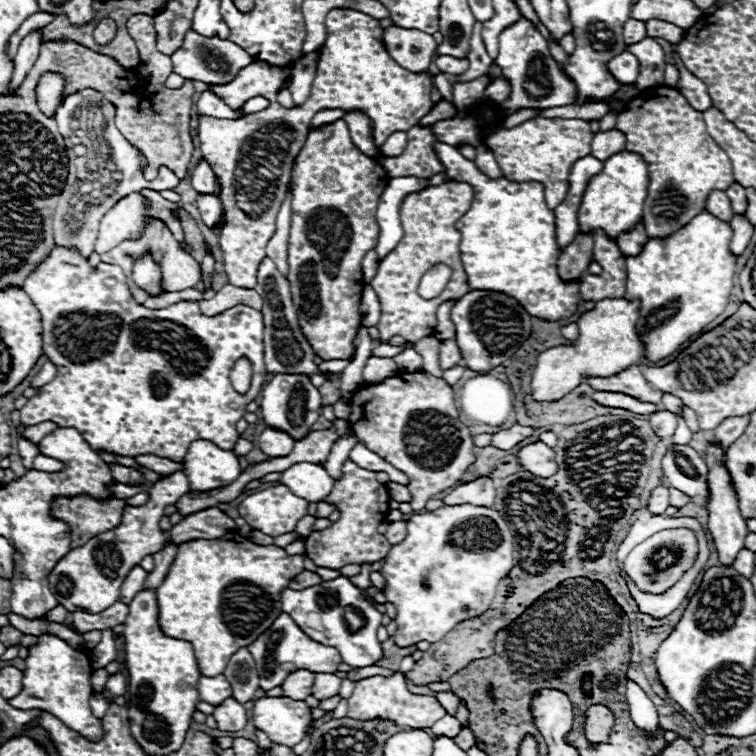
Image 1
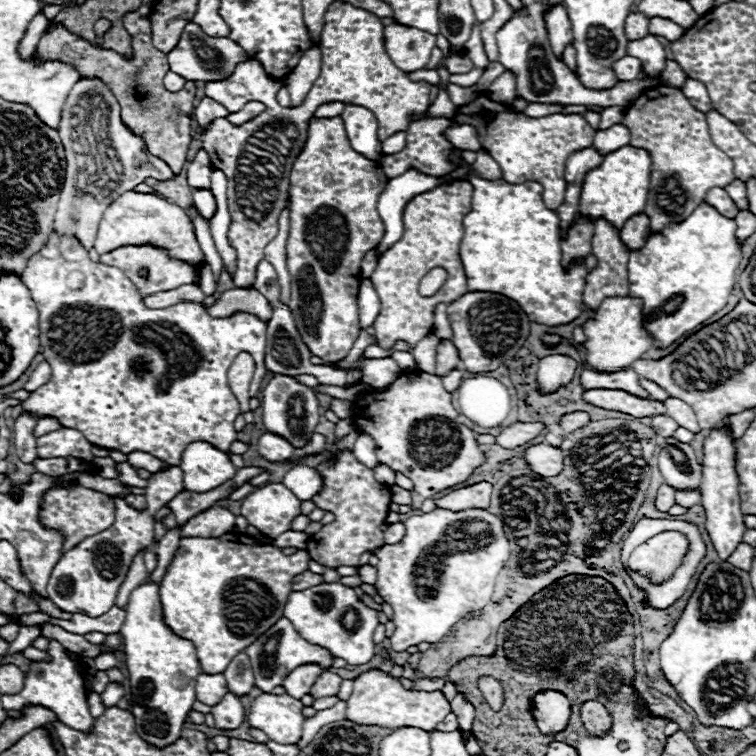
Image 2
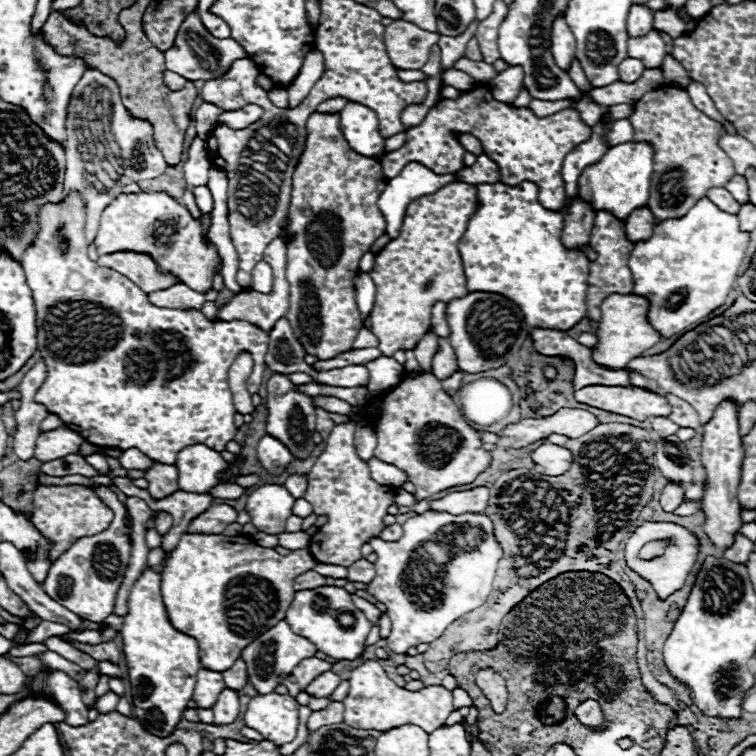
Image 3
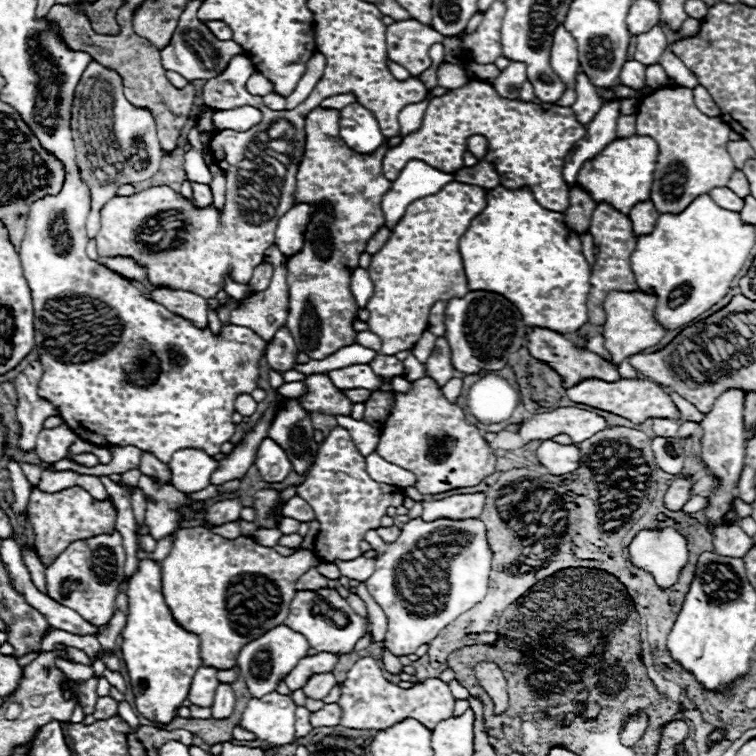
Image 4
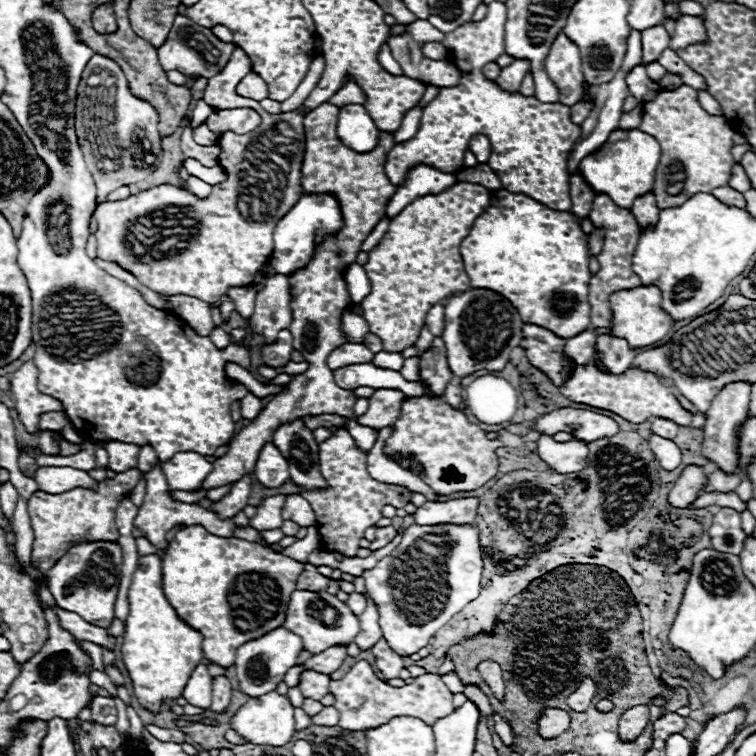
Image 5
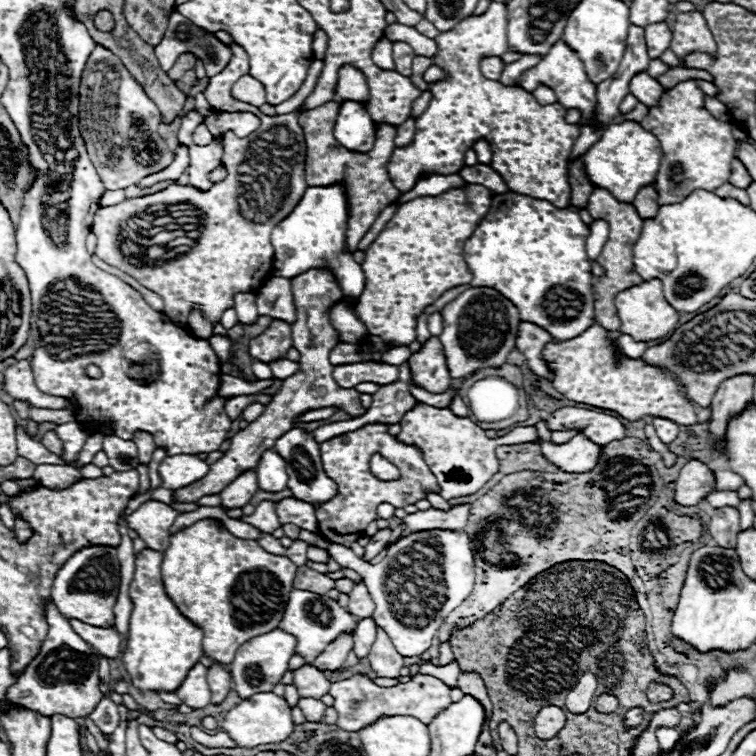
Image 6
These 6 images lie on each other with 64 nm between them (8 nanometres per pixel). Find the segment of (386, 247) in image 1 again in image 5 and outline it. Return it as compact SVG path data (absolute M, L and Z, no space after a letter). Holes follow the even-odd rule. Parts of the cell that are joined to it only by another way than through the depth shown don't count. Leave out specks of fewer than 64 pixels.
M418 164L412 166L404 178L402 184L396 186L394 196L388 200L386 206L386 218L392 220L394 216L398 216L398 212L402 212L402 208L406 208L410 202L414 202L420 196L428 196L428 194L440 194L444 192L448 186L456 184L456 176L454 174L446 174L446 172L438 172L430 166Z

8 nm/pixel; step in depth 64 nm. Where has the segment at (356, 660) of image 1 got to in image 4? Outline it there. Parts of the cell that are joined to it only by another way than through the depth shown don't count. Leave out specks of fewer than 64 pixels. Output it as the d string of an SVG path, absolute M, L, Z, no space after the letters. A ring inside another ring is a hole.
M330 588L298 590L290 604L290 612L288 612L288 618L284 624L288 628L292 628L294 632L302 634L308 640L310 648L314 648L318 652L334 652L334 654L352 654L356 642L366 634L366 620L350 608L346 598L342 598L336 590L330 590ZM328 610L340 610L344 616L348 616L348 624L340 628L326 614L320 614L320 612L328 612Z

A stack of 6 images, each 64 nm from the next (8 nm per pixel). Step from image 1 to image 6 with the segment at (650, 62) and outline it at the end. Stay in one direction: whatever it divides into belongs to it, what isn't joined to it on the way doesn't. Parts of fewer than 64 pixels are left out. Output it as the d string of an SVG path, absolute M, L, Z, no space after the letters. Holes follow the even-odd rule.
M662 22L662 24L650 24L648 28L644 28L644 32L646 32L646 48L650 54L650 60L660 58L660 54L670 46L670 40L672 40L670 28L666 26L666 22Z

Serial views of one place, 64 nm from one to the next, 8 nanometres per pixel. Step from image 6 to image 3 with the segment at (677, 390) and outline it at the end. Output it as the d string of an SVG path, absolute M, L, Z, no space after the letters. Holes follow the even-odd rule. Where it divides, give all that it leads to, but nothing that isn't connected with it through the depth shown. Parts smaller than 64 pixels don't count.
M586 386L574 392L576 400L606 412L630 416L634 420L646 420L650 416L668 416L670 404L664 396L630 386Z

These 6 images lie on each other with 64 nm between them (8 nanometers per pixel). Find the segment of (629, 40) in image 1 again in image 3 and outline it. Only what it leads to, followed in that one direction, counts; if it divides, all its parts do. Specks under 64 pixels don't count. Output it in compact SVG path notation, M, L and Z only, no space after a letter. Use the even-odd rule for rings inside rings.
M634 4L628 12L628 20L626 20L626 30L630 38L638 38L644 36L652 30L652 18L654 12L642 4Z

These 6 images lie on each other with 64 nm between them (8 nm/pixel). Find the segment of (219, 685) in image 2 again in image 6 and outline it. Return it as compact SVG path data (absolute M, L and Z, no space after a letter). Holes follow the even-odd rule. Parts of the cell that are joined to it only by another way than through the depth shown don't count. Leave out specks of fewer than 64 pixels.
M196 664L186 680L182 682L182 686L176 690L176 694L182 698L184 704L192 706L192 708L204 708L210 704L210 686L206 680L206 668L202 664Z

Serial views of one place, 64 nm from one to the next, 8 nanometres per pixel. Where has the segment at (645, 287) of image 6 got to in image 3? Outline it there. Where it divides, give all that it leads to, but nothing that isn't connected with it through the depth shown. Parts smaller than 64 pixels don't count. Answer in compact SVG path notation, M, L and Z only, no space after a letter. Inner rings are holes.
M610 294L602 302L600 312L602 318L596 328L598 344L592 348L592 356L596 364L602 364L606 368L626 368L632 358L640 356L644 350L660 342L660 334L646 320L646 312L648 312L646 298L634 294Z

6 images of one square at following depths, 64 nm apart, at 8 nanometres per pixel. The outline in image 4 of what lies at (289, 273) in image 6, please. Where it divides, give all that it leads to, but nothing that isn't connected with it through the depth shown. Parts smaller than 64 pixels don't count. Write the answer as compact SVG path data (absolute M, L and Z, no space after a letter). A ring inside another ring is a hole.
M310 204L294 206L278 222L278 228L276 228L276 244L278 244L278 248L286 256L292 256L294 252L298 252L302 248L304 228L306 228L306 222L308 222L308 216L310 216L312 210L314 208ZM356 268L356 270L352 272L350 290L352 290L352 294L354 294L354 300L356 300L358 308L366 308L368 300L370 300L372 294L374 294L374 284L372 284L372 280L370 280L370 276L368 276L368 270Z

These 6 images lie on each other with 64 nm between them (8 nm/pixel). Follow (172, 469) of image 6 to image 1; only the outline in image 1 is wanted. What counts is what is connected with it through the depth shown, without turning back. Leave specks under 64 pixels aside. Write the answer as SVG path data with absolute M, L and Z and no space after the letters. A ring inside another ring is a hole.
M194 440L184 460L184 474L192 490L224 488L242 472L240 460L232 450L222 450L210 440Z

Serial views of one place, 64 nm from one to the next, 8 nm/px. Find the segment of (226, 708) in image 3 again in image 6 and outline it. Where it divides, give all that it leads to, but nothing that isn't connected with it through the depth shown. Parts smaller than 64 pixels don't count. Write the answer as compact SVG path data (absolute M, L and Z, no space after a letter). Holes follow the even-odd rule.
M214 662L214 666L208 668L208 680L210 680L212 704L224 702L224 698L232 690L232 676L228 674L228 670L224 670L218 662Z

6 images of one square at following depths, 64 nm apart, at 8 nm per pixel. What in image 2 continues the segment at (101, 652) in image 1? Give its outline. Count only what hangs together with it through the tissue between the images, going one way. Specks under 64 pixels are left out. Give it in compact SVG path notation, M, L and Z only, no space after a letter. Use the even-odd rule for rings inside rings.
M102 652L94 658L94 666L96 670L108 670L112 666L118 666L118 658L112 652Z

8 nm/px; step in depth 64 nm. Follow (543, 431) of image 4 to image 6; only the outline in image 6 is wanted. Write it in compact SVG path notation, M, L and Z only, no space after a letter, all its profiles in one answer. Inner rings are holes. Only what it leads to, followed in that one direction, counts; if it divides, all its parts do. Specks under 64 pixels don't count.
M560 408L548 416L546 426L552 432L578 430L588 440L594 440L594 444L608 444L626 436L626 428L618 418L586 408Z

